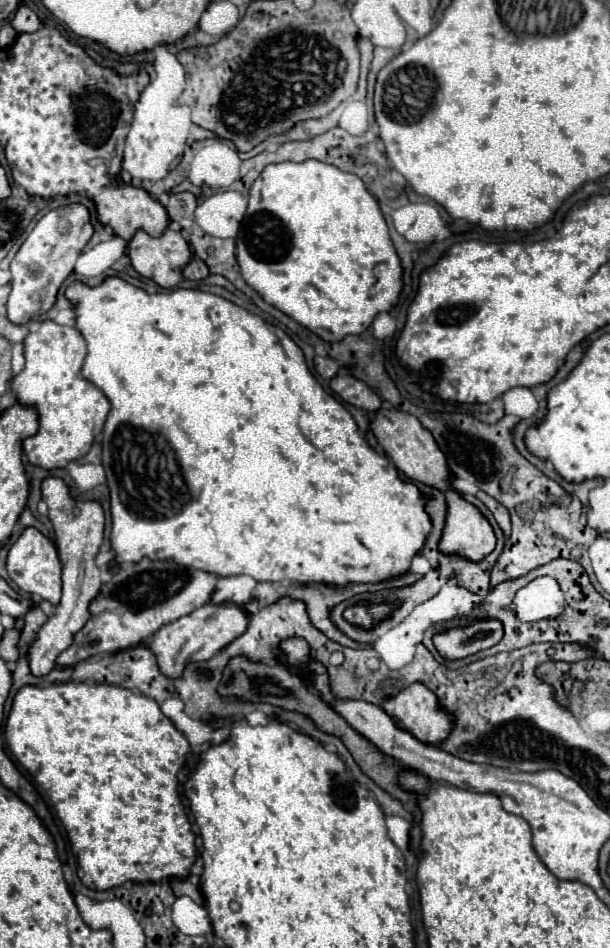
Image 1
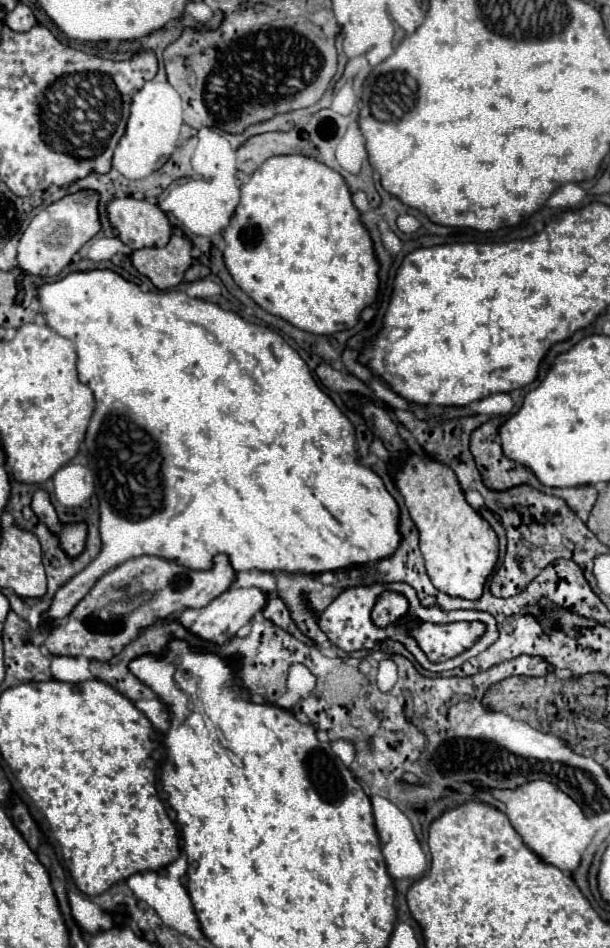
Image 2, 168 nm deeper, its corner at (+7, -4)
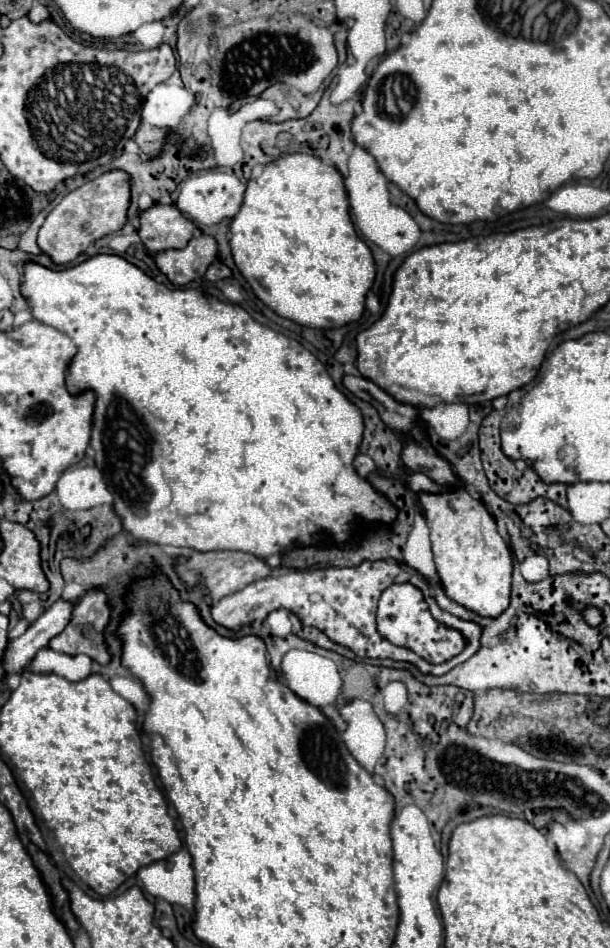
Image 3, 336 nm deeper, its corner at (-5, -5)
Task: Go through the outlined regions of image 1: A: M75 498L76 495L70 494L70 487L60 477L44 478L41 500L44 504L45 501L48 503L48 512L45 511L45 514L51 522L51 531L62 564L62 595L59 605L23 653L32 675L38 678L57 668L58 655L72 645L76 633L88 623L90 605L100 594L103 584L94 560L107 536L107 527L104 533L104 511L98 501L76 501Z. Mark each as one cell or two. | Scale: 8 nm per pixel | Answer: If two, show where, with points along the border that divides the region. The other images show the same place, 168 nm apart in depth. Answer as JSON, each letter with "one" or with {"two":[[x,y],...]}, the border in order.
{"A":"one"}

